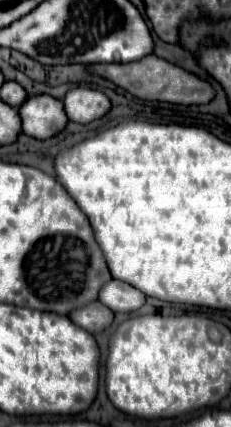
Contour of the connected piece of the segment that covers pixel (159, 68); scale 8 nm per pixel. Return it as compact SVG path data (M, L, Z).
M155 55L143 57L141 61L135 61L135 63L125 63L125 65L93 65L89 67L89 71L113 81L115 85L123 87L125 91L133 93L139 99L167 101L167 103L179 103L179 105L201 105L201 103L209 103L215 99L215 89L205 79L169 61L163 61Z

